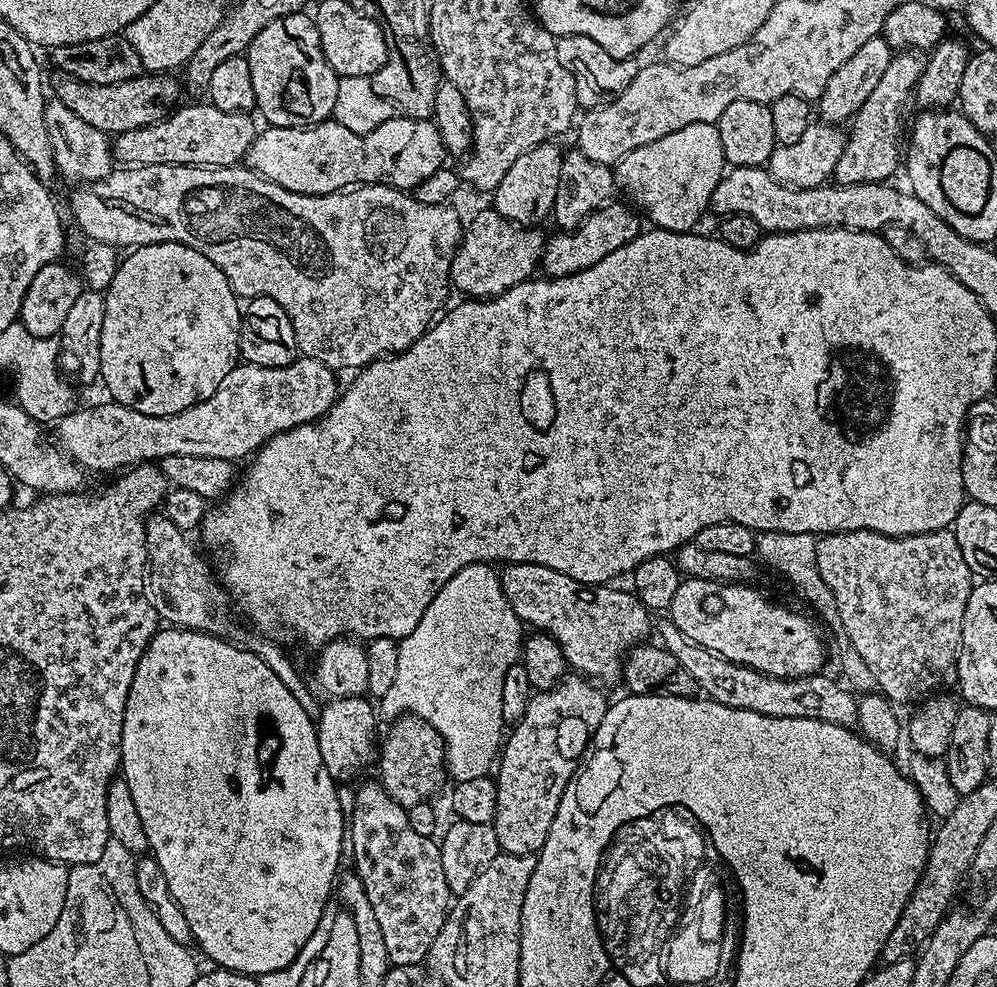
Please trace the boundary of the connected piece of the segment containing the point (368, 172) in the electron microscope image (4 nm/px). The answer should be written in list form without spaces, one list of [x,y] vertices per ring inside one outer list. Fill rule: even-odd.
[[[397,114],[365,136],[354,134],[354,130],[346,130],[346,126],[331,118],[323,124],[314,124],[306,128],[268,126],[265,129],[265,132],[263,129],[252,143],[246,157],[247,167],[286,190],[307,196],[325,196],[361,184],[385,184],[391,188],[414,190],[419,184],[426,182],[426,178],[434,174],[434,170],[445,167],[446,164],[444,143],[431,119],[412,120],[409,116]]]

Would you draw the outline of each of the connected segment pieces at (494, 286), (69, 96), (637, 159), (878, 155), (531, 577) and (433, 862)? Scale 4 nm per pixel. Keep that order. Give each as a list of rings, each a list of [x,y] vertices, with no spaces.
[[[485,206],[472,221],[467,221],[464,234],[460,238],[460,246],[456,249],[456,257],[452,259],[452,279],[450,281],[451,287],[456,288],[460,292],[465,292],[463,295],[468,298],[491,298],[502,294],[506,290],[510,290],[514,286],[518,286],[522,281],[529,279],[533,275],[532,271],[537,271],[540,268],[540,259],[544,253],[544,241],[546,239],[545,233],[540,233],[541,229],[536,226],[521,226],[519,224],[511,224],[506,218],[502,218],[499,214],[496,213],[495,208],[491,206]]]
[[[53,71],[51,75],[51,95],[60,100],[62,106],[74,110],[74,114],[78,114],[82,122],[94,126],[94,130],[102,130],[109,134],[134,130],[147,124],[157,124],[165,119],[164,104],[175,105],[175,100],[180,96],[180,88],[182,92],[181,81],[172,74],[142,74],[133,80],[110,86],[83,84],[65,72]]]
[[[695,124],[682,126],[682,130],[674,130],[674,134],[658,138],[658,142],[630,150],[630,154],[623,156],[614,166],[614,184],[629,196],[627,199],[645,217],[648,215],[656,223],[653,225],[657,229],[692,232],[700,215],[709,211],[714,186],[718,186],[725,171],[722,138],[716,124]]]
[[[900,50],[893,55],[890,66],[886,66],[878,86],[862,102],[862,106],[851,117],[852,129],[847,129],[842,158],[834,173],[837,184],[879,184],[891,181],[896,167],[902,164],[902,144],[900,135],[905,135],[904,107],[916,91],[916,84],[924,72],[925,57],[916,50]]]
[[[510,564],[499,573],[501,588],[509,600],[517,617],[525,625],[533,624],[533,629],[547,632],[562,646],[562,654],[566,658],[569,669],[593,682],[601,685],[621,683],[624,674],[624,658],[638,644],[643,644],[653,635],[653,613],[631,591],[623,592],[616,586],[602,584],[583,584],[558,570],[550,570],[550,566],[537,564]]]
[[[373,782],[362,785],[356,792],[352,808],[350,804],[350,852],[351,848],[352,856],[356,859],[354,871],[360,877],[366,898],[370,898],[374,918],[378,918],[378,927],[382,929],[382,942],[386,942],[389,965],[409,970],[415,969],[415,964],[423,965],[454,900],[454,894],[446,882],[446,870],[442,870],[439,843],[433,837],[416,833],[410,827],[407,808],[394,802],[394,798],[386,794],[383,784]]]

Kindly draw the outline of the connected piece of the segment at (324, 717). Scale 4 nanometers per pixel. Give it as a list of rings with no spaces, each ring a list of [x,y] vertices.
[[[332,698],[327,703],[321,707],[318,721],[322,762],[326,762],[326,770],[330,770],[333,780],[337,782],[352,780],[371,760],[373,763],[374,757],[377,755],[376,724],[378,725],[378,712],[373,701],[368,698],[349,698],[346,700]]]

